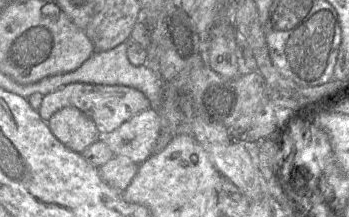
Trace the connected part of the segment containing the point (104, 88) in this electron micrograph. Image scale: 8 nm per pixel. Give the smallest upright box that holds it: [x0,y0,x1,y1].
[37,82,150,138]

